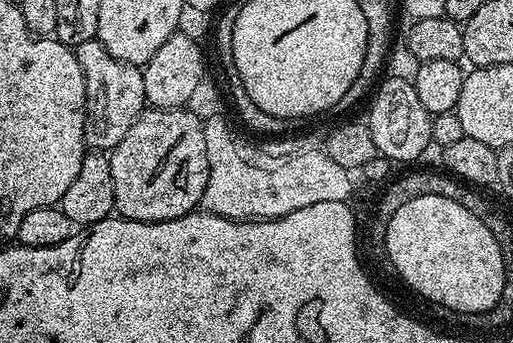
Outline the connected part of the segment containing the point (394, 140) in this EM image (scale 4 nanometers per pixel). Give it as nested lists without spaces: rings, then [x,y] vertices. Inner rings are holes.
[[[407,76],[386,77],[375,86],[376,94],[372,97],[372,106],[368,109],[368,117],[366,116],[366,124],[374,139],[374,147],[379,156],[387,157],[392,163],[416,161],[432,145],[430,135],[432,114],[426,111],[426,107],[422,107],[422,102],[418,100],[418,91],[414,91]]]

